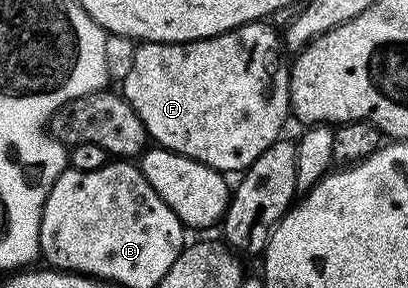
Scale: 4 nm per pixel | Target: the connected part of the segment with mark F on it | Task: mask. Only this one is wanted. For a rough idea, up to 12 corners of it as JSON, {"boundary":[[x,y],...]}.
{"boundary":[[270,22],[144,42],[121,94],[148,136],[242,173],[280,142]]}

